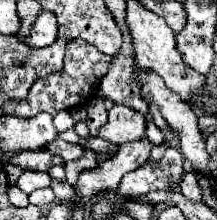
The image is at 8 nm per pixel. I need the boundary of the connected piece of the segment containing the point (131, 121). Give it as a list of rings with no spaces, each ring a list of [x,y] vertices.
[[[114,105],[108,111],[108,123],[100,129],[100,137],[110,143],[126,143],[130,139],[144,137],[146,131],[146,117],[140,111],[134,111],[132,107]]]

